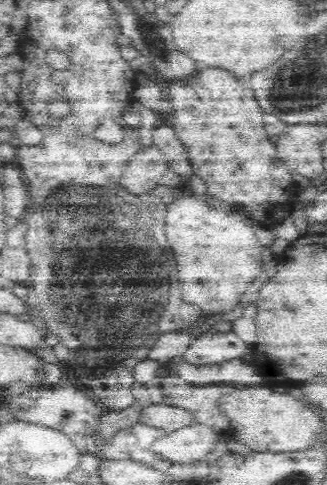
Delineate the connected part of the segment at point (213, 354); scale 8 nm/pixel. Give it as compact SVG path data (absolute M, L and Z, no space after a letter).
M235 332L204 335L197 338L182 354L181 360L191 366L209 366L224 360L241 358L250 351L250 346Z

